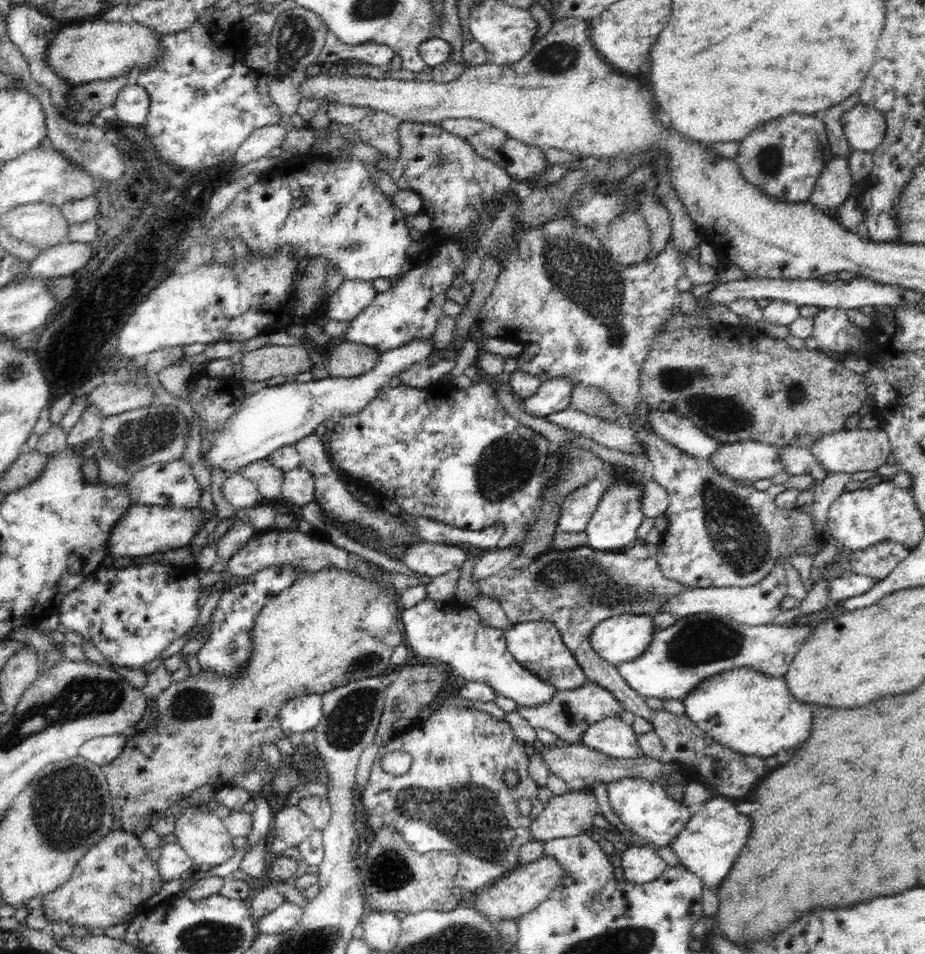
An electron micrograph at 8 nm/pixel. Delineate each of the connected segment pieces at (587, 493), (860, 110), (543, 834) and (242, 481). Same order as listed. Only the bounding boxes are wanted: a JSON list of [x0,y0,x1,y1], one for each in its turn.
[[557,477,610,532],[840,102,887,153],[530,790,598,843],[221,472,261,509]]

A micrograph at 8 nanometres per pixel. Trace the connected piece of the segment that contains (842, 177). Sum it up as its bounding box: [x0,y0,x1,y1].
[808,156,856,211]

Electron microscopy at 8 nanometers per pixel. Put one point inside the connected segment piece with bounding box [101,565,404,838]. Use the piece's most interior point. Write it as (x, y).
(332, 627)

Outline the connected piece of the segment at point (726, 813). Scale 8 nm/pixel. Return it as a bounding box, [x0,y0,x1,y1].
[670,794,751,890]

